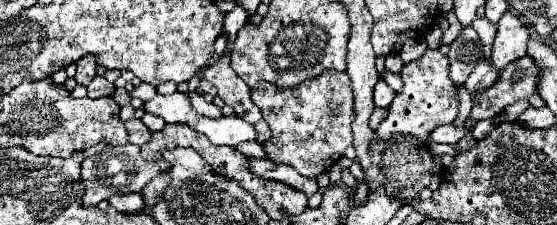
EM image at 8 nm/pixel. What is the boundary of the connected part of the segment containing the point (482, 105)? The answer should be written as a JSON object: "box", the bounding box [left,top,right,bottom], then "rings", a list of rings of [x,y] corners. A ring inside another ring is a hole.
{"box":[468,55,540,125],"rings":[[[526,55],[502,69],[500,79],[478,93],[474,99],[474,107],[470,113],[468,125],[474,125],[478,119],[492,119],[502,113],[510,103],[518,99],[528,99],[530,95],[538,93],[536,83],[540,79],[540,71],[536,69],[534,61]]]}

